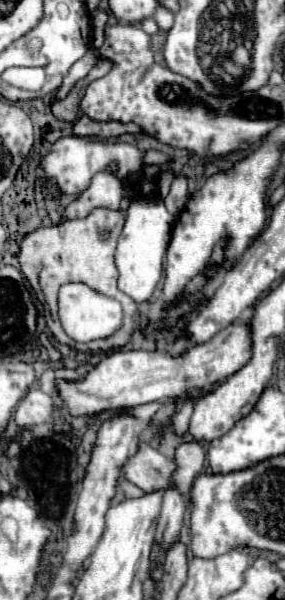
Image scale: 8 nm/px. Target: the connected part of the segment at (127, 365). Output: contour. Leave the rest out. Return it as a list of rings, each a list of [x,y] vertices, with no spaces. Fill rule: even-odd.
[[[238,322],[224,328],[210,342],[192,346],[180,356],[168,352],[144,350],[112,350],[94,370],[78,382],[58,382],[60,402],[66,404],[72,416],[114,410],[116,406],[132,408],[168,396],[184,396],[196,388],[214,388],[214,384],[230,378],[252,358],[252,328],[250,322]]]

